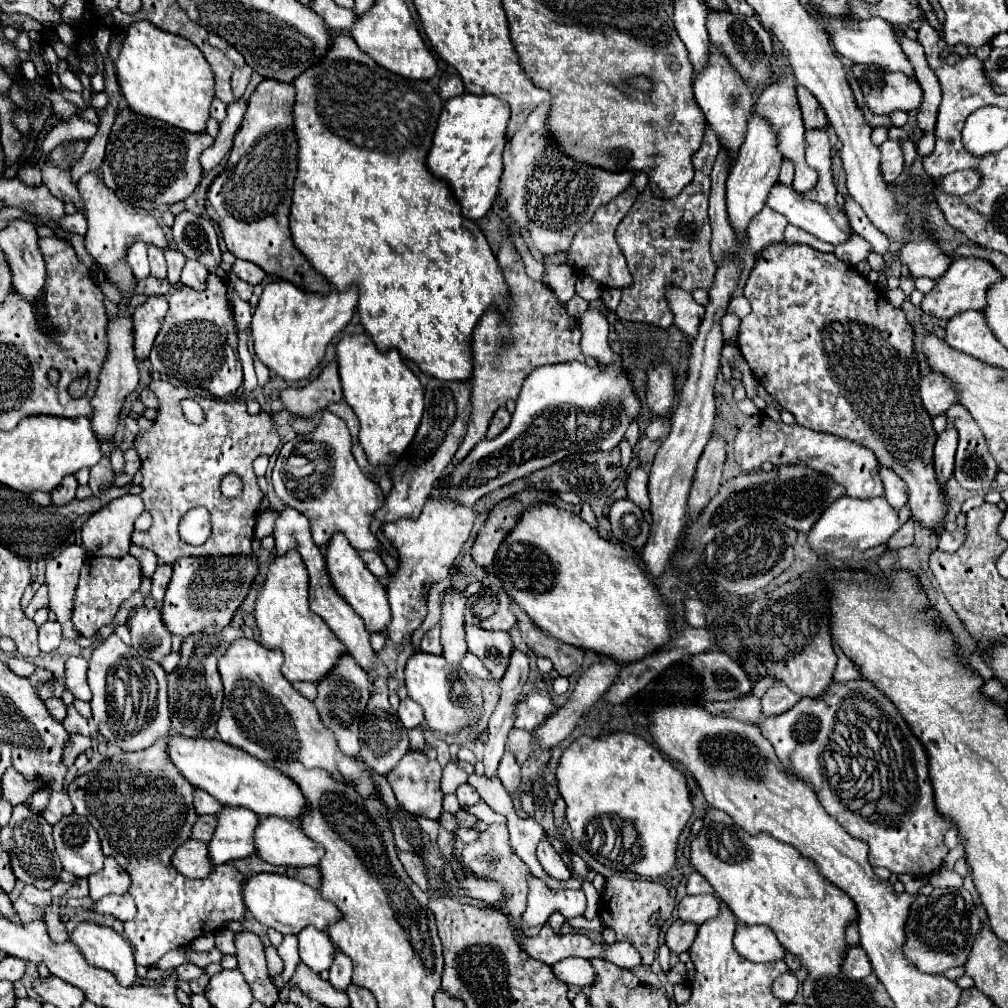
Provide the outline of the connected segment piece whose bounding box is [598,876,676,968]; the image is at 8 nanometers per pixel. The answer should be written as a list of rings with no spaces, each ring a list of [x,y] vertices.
[[[610,876],[610,878],[606,878],[604,890],[600,894],[598,916],[602,920],[602,926],[614,930],[618,942],[632,944],[642,958],[642,966],[650,968],[656,958],[658,932],[660,932],[650,926],[650,916],[654,912],[660,912],[660,918],[664,922],[670,918],[674,906],[676,906],[676,900],[670,898],[666,886],[662,886],[658,882],[650,882],[650,880],[642,880],[642,878],[640,880],[626,880],[620,876]]]

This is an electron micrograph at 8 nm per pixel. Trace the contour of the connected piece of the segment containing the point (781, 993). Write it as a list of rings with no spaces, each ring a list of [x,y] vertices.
[[[786,972],[786,974],[778,976],[772,984],[772,994],[784,1004],[790,1004],[794,1000],[796,990],[798,990],[798,980],[792,972]]]

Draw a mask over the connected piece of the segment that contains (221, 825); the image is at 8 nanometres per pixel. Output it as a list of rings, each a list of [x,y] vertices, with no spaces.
[[[224,806],[216,814],[216,828],[208,842],[208,860],[212,866],[240,860],[254,854],[252,834],[258,816],[242,806]]]

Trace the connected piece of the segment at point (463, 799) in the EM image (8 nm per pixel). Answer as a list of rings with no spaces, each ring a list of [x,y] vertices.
[[[470,784],[458,786],[456,796],[458,796],[458,802],[460,802],[462,808],[468,808],[468,806],[474,806],[474,804],[480,802],[480,794],[478,794]]]

